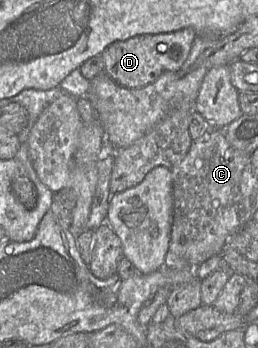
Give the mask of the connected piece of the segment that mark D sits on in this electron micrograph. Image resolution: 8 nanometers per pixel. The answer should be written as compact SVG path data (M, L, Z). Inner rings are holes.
M184 28L169 33L138 35L126 41L115 42L101 54L104 61L103 72L122 87L145 87L166 72L181 70L196 37L197 33L193 28Z

